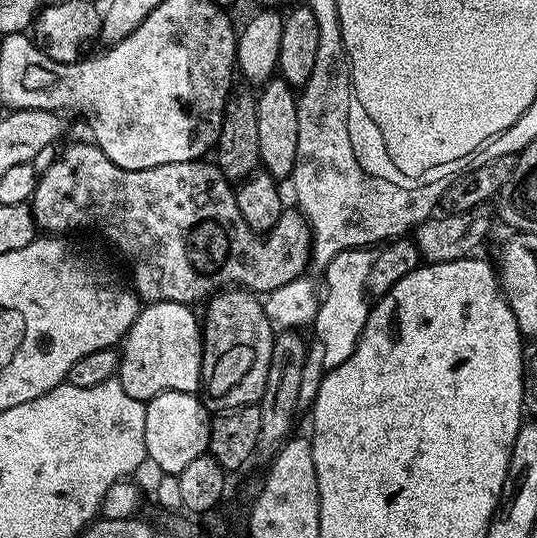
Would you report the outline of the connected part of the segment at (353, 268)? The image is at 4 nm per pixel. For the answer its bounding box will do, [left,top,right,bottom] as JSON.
[312,247,373,371]

